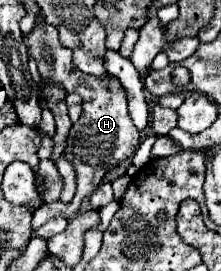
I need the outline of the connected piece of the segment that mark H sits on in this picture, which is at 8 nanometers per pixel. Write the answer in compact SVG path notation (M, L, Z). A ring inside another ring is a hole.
M44 18L40 22L36 22L32 32L26 36L26 46L28 46L28 54L36 60L38 70L46 82L54 82L54 84L62 86L66 92L74 92L74 94L82 96L82 118L70 128L68 146L64 150L64 158L68 162L72 162L72 166L76 170L78 190L76 190L70 204L66 204L66 202L42 204L34 212L34 218L32 218L32 230L36 230L42 224L46 224L50 218L56 218L56 216L62 216L66 220L72 220L74 216L78 216L82 200L98 188L98 184L102 182L106 172L116 168L126 158L132 158L132 154L138 148L138 130L136 130L134 122L130 120L126 94L124 94L120 80L114 76L96 78L96 76L84 74L82 70L78 70L72 62L70 48L64 48L58 42L58 30L54 26L46 24ZM42 44L50 44L50 48L54 50L54 64L52 66L48 66L42 56Z

